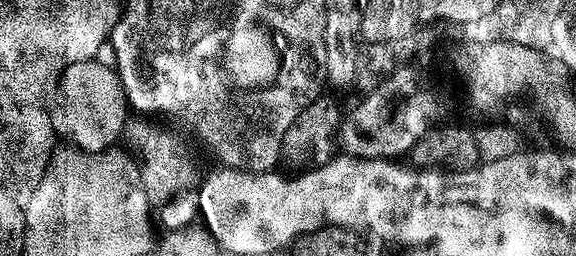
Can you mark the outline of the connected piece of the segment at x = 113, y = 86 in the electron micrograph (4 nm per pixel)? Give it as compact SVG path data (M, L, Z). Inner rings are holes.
M97 60L77 62L67 69L60 80L60 113L52 117L55 132L68 135L80 151L94 154L111 148L118 135L123 134L126 125L124 88L117 72L108 66L100 65Z

